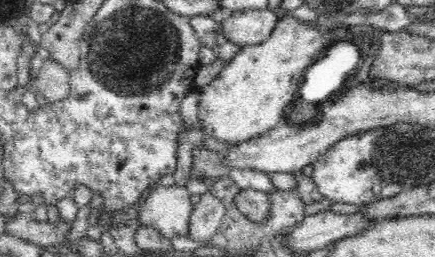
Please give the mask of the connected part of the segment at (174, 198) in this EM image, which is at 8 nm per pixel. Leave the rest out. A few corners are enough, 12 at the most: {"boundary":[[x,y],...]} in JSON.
{"boundary":[[161,182],[139,224],[188,236],[194,210],[185,186]]}

